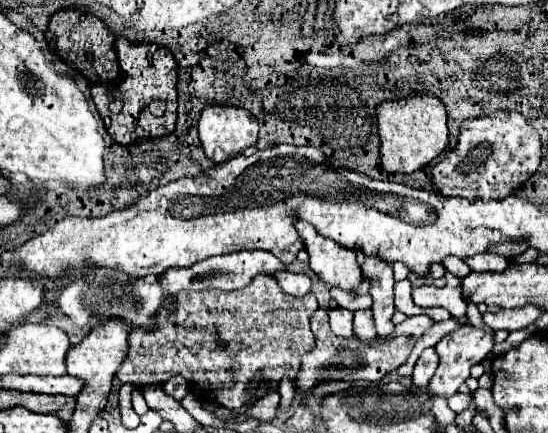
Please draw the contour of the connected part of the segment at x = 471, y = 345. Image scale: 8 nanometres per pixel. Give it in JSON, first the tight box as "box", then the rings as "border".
{"box":[428,325,494,397],"border":[[[462,325],[456,331],[448,333],[446,337],[442,337],[442,341],[436,345],[436,351],[440,355],[440,365],[428,385],[428,393],[430,397],[438,395],[438,397],[450,397],[458,391],[458,387],[470,377],[470,367],[484,361],[494,347],[494,329],[490,327],[472,327],[472,325]]]}

